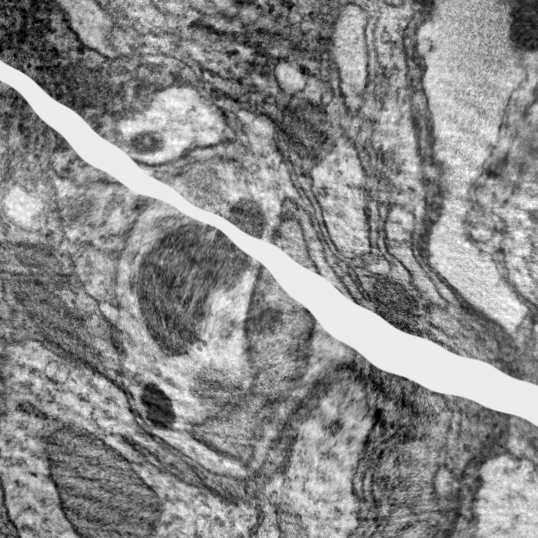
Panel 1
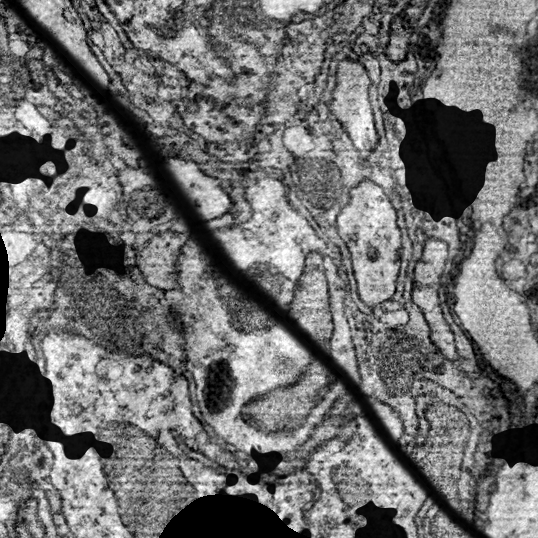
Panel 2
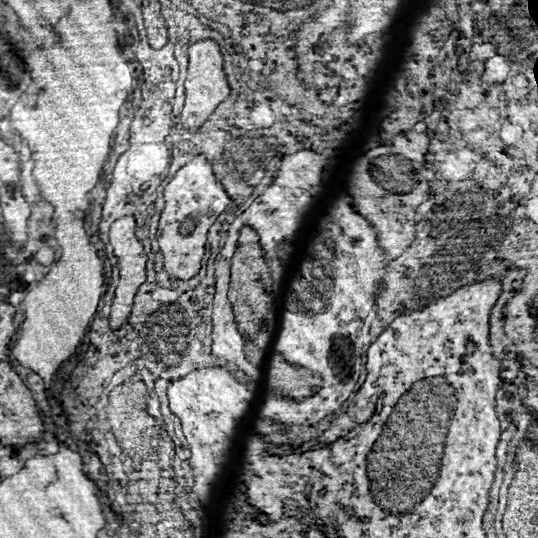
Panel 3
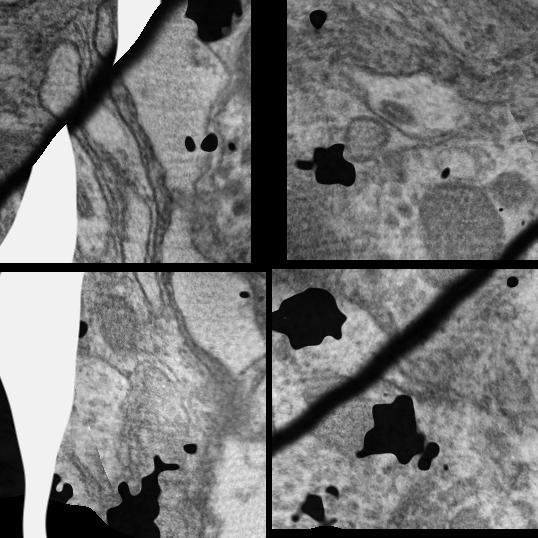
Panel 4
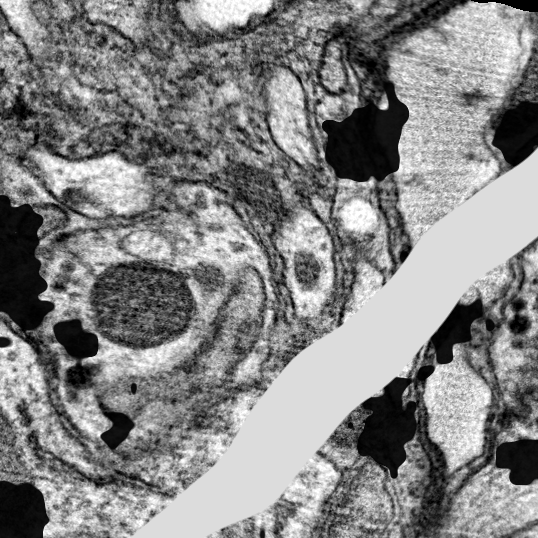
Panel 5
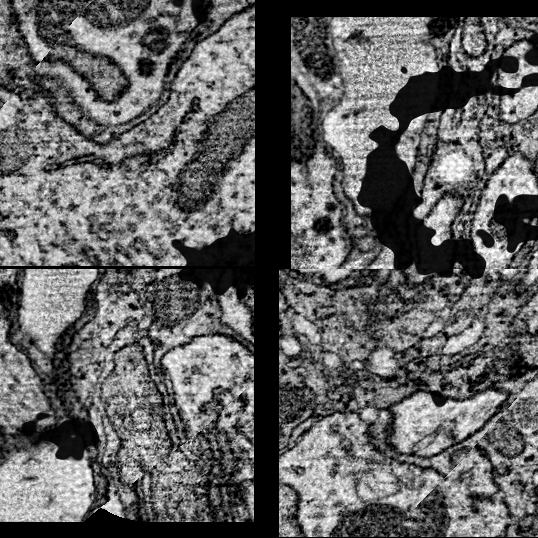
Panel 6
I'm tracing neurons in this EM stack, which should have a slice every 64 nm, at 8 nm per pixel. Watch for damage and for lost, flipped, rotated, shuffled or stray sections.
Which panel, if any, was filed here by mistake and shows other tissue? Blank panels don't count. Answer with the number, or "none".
none

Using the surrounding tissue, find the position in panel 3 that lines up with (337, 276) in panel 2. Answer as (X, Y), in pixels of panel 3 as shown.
(221, 251)

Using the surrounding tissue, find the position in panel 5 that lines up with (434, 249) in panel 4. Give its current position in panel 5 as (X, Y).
(107, 314)

